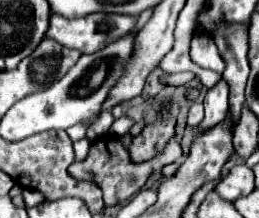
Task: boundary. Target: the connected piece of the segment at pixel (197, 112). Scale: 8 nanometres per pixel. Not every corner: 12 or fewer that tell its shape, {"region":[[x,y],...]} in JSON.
{"region":[[194,103],[188,111],[188,125],[198,127],[204,119],[202,103]]}

